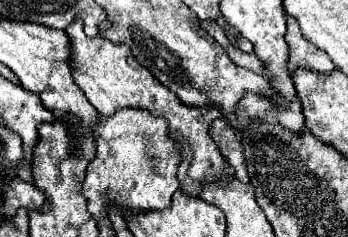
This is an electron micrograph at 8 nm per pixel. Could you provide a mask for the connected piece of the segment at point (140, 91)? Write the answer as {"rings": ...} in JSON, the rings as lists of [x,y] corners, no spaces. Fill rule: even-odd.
{"rings":[[[73,21],[65,29],[71,41],[71,77],[85,93],[87,101],[103,115],[115,113],[119,107],[139,107],[147,109],[157,117],[165,117],[169,123],[171,137],[183,147],[183,161],[179,165],[177,179],[181,183],[181,191],[187,195],[199,195],[201,185],[209,181],[219,181],[221,177],[233,177],[231,167],[223,159],[219,147],[209,135],[211,121],[219,119],[221,111],[215,107],[189,107],[181,103],[181,99],[161,85],[155,75],[139,65],[131,53],[131,49],[123,43],[111,43],[103,37],[87,37],[83,31],[83,21]]]}

